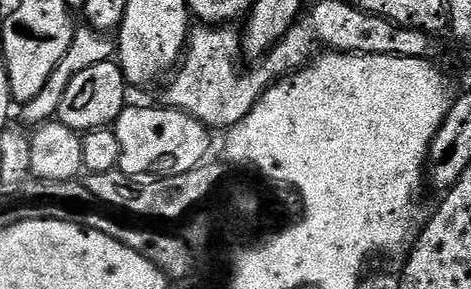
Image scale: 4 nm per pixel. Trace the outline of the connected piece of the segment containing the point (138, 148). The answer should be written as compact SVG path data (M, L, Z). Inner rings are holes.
M166 105L160 107L124 106L113 124L117 141L121 145L118 170L126 175L176 175L189 173L208 158L212 132L201 121L184 111Z

